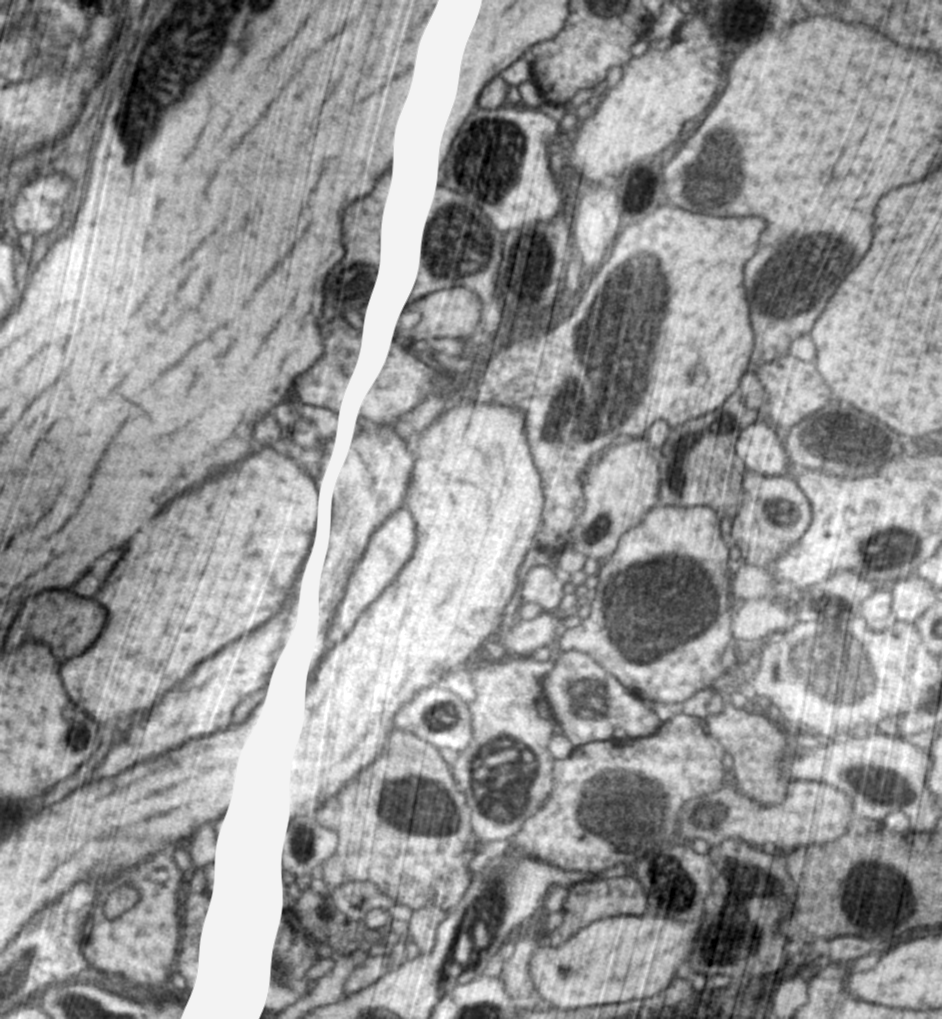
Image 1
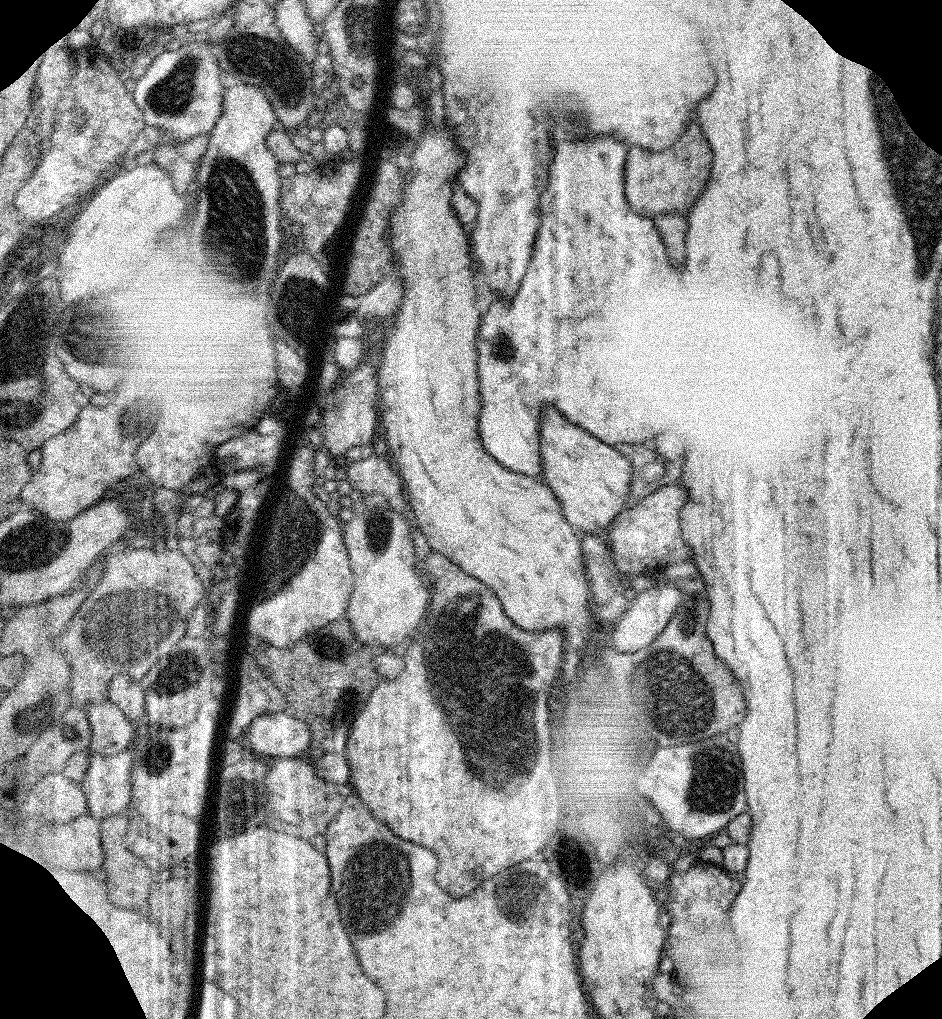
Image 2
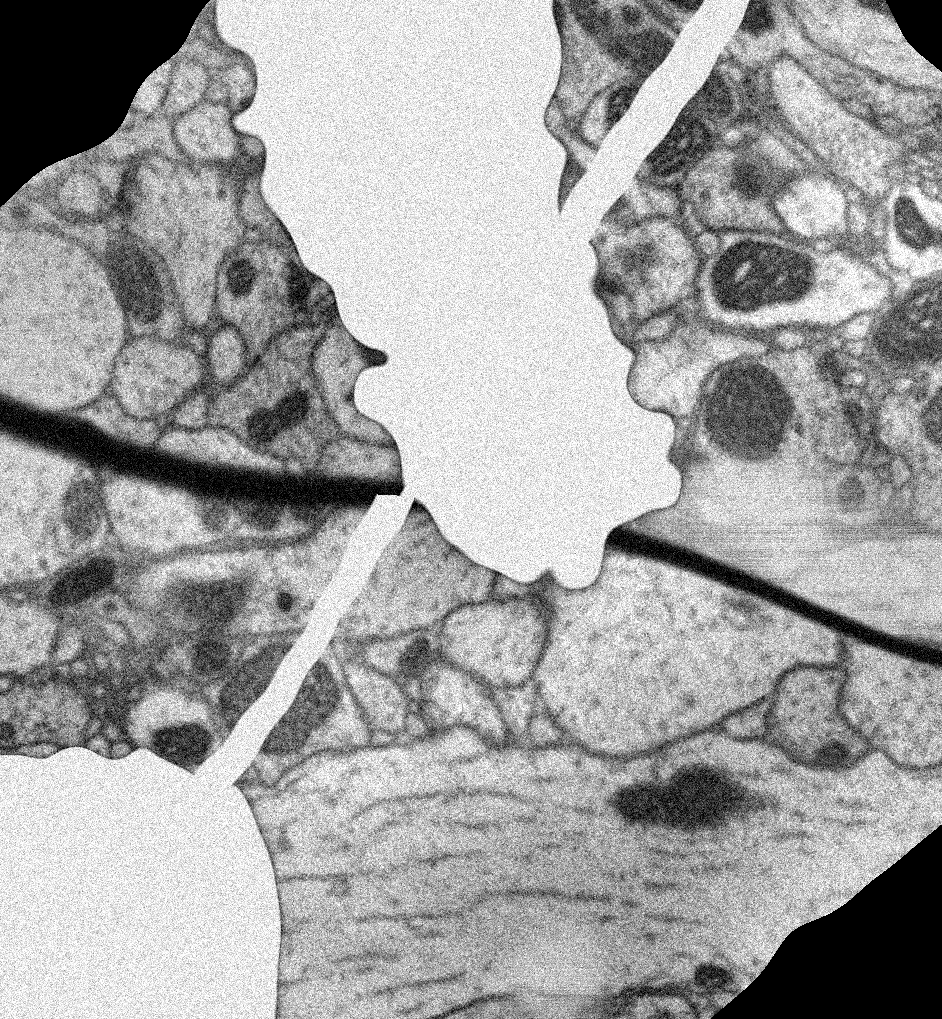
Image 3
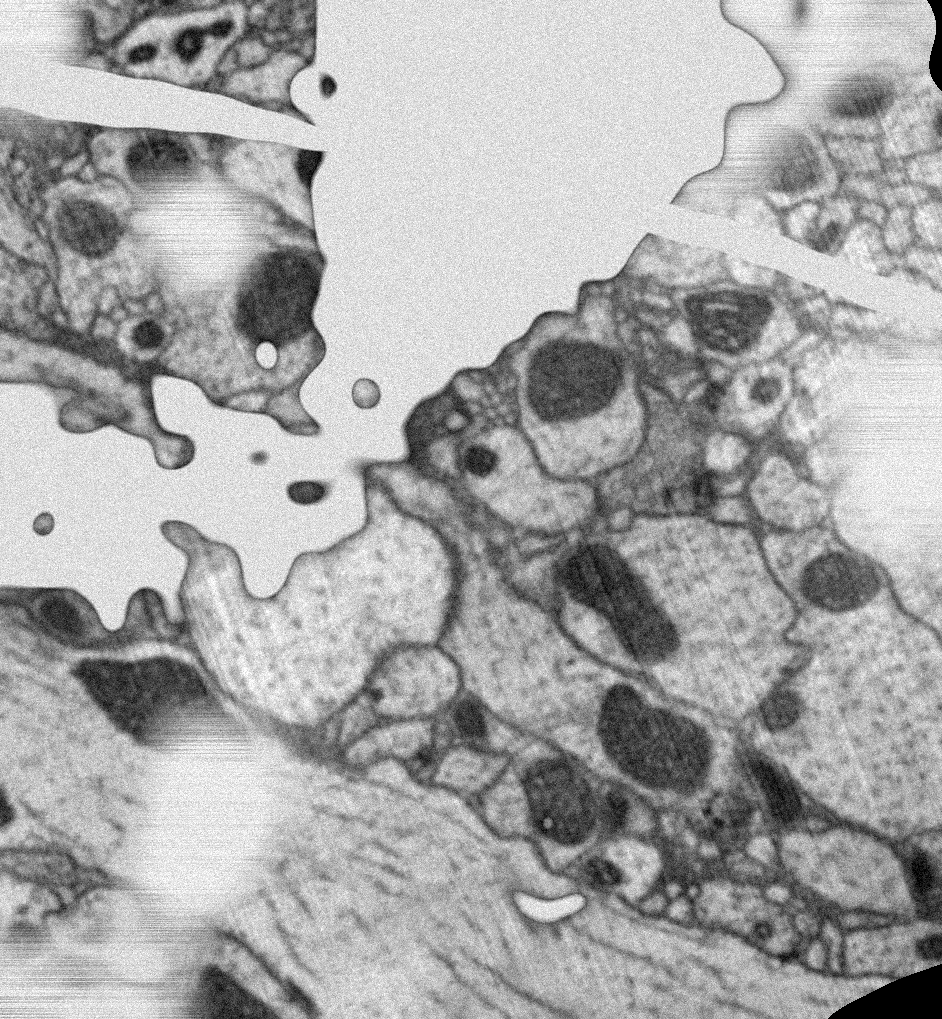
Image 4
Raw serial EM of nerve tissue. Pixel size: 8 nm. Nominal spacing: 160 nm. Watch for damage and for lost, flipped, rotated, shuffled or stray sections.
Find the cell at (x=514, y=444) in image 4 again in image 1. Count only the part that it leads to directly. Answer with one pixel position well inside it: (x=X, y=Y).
(x=627, y=482)

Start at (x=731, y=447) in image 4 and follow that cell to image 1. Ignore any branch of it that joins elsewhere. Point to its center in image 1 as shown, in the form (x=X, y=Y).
(x=758, y=449)

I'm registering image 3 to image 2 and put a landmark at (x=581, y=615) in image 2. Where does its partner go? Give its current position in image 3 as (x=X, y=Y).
(x=379, y=606)

